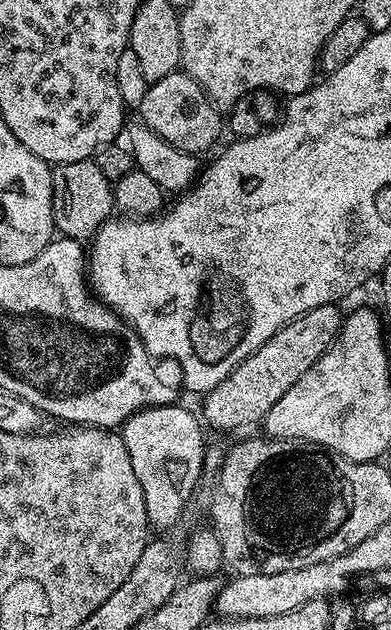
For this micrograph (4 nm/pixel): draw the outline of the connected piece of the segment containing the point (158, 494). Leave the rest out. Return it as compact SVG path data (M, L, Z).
M179 404L159 405L143 408L136 412L121 426L121 435L129 450L129 458L133 462L133 471L137 474L137 482L141 482L142 493L145 494L148 523L161 528L171 527L184 512L199 480L202 479L204 454L207 442L203 438L202 423Z

